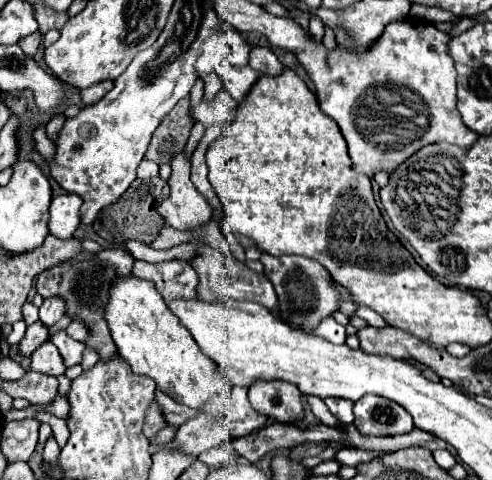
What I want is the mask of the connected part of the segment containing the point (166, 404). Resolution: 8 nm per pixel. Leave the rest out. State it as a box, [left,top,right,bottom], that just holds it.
[154,389,200,429]

